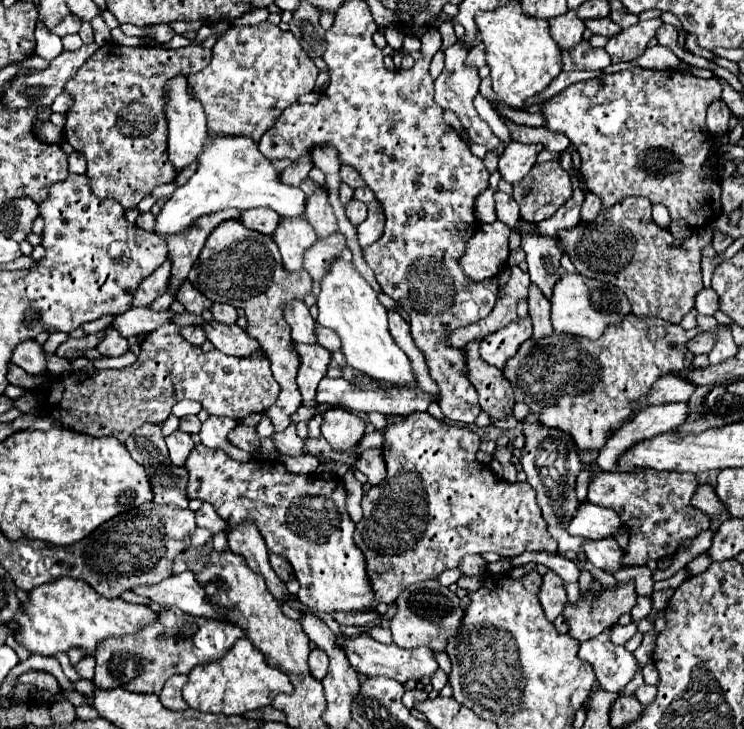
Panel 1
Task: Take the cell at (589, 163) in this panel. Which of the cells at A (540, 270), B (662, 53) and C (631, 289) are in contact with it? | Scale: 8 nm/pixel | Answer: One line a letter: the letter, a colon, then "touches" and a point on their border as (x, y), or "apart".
A: apart
B: touches (640, 67)
C: touches (627, 197)

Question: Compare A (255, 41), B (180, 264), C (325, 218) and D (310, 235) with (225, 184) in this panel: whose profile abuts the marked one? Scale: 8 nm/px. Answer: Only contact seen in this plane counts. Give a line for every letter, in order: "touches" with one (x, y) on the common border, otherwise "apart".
A: touches (232, 136)
B: touches (203, 216)
C: touches (305, 206)
D: touches (293, 217)

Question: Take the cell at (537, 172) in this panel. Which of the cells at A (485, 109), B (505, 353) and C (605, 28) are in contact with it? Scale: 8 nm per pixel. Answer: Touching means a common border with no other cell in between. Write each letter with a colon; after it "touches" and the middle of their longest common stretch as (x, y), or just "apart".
A: apart
B: apart
C: apart

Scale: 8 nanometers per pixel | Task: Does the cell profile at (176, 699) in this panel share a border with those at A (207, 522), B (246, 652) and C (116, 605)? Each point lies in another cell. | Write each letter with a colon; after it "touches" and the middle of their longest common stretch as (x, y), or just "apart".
A: apart
B: touches (182, 694)
C: apart

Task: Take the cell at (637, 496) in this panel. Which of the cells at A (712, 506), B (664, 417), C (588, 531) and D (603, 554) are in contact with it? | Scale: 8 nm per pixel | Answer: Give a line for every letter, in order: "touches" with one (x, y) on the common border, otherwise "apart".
A: touches (695, 507)
B: touches (604, 470)
C: touches (613, 510)
D: touches (623, 558)

